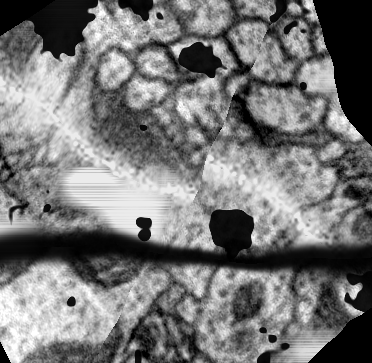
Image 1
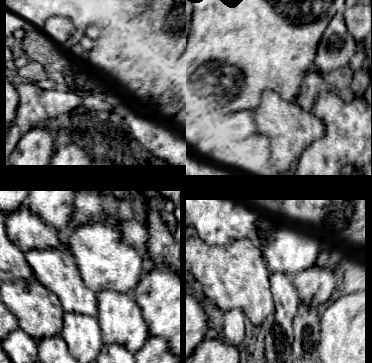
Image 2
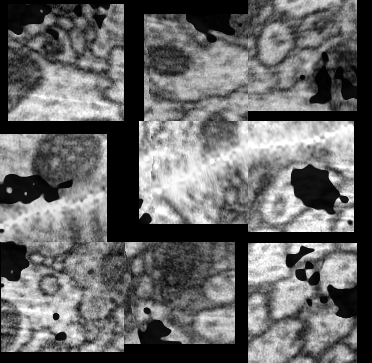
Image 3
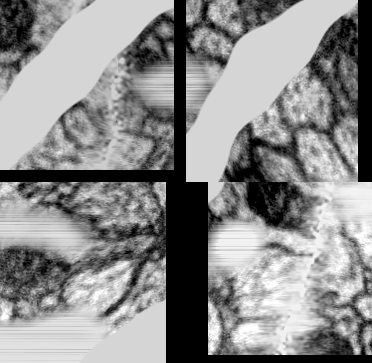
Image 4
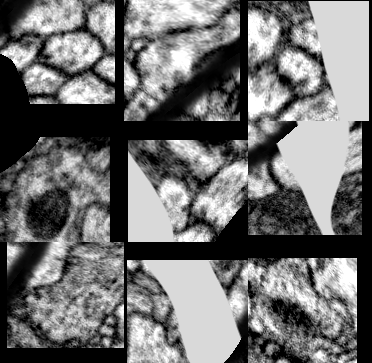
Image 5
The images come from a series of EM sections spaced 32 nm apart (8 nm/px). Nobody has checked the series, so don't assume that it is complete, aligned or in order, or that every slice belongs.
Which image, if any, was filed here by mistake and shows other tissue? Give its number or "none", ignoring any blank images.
none

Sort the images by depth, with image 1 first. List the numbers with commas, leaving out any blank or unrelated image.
1, 2, 3, 4, 5

